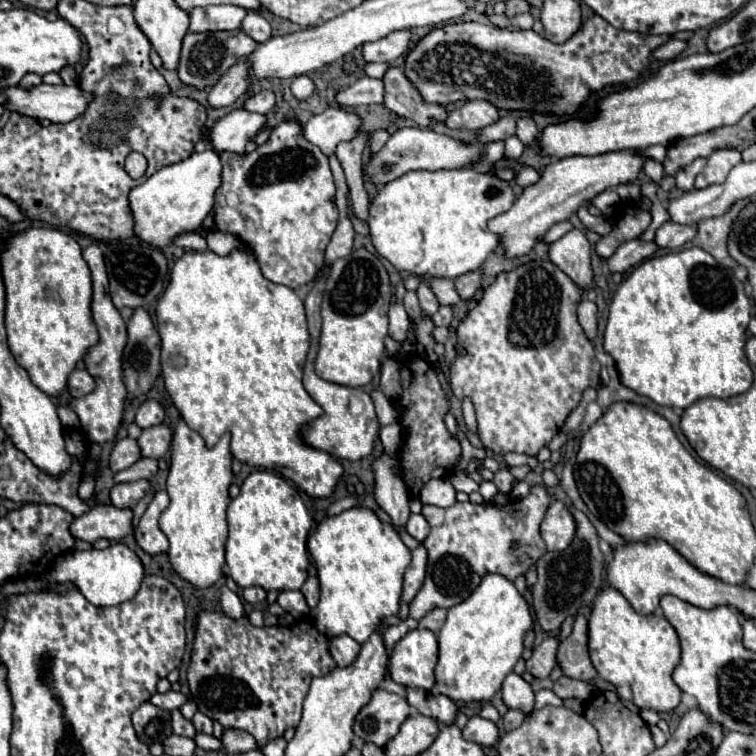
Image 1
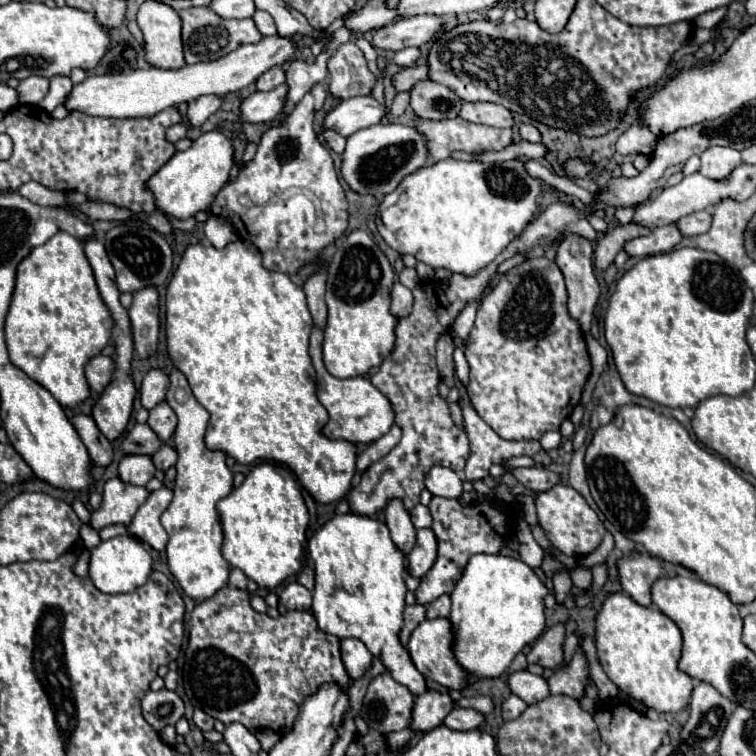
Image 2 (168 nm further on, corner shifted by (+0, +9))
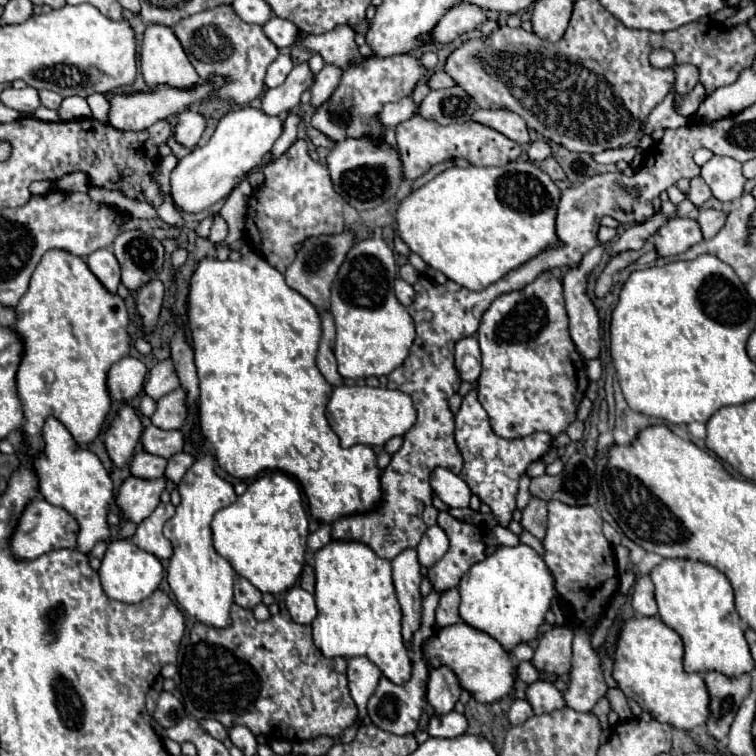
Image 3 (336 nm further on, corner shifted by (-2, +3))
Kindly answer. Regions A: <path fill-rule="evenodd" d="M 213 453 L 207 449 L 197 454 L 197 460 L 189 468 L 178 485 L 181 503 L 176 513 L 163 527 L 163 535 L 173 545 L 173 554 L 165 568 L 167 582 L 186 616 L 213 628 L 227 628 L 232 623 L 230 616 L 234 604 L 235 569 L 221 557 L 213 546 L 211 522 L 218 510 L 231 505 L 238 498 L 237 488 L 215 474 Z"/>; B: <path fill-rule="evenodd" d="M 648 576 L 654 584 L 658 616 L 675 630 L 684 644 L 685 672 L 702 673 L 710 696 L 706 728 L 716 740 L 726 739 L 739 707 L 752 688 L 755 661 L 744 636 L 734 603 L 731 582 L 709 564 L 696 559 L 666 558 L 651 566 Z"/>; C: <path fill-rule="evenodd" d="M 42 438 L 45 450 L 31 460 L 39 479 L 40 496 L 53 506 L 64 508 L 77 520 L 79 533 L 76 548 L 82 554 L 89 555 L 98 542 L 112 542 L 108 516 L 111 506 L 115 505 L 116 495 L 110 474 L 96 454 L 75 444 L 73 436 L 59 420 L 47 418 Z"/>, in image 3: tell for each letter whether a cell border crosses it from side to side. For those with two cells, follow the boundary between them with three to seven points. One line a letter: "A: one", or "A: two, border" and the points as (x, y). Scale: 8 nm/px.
A: one
B: two, border (752, 673), (746, 672), (740, 676), (730, 677), (716, 670), (707, 670), (703, 674)
C: one

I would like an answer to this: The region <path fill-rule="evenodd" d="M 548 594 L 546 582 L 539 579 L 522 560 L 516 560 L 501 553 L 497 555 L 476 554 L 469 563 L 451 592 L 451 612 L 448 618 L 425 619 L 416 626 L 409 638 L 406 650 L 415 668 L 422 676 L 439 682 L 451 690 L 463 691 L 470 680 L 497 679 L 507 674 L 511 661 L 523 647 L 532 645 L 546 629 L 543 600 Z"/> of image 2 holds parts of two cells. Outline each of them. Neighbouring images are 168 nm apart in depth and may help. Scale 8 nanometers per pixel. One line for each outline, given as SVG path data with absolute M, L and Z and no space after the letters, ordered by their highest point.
M501 553L497 555L476 554L469 563L451 592L452 603L448 620L451 621L453 634L453 654L455 661L468 674L469 680L497 679L507 674L511 661L523 647L532 645L534 640L546 629L545 607L543 600L548 594L546 582L539 579L522 560L516 560Z
M448 618L425 619L416 626L405 646L415 668L421 672L422 676L439 682L443 687L451 690L463 691L466 689L470 680L468 674L457 664L453 654L453 634L451 621Z

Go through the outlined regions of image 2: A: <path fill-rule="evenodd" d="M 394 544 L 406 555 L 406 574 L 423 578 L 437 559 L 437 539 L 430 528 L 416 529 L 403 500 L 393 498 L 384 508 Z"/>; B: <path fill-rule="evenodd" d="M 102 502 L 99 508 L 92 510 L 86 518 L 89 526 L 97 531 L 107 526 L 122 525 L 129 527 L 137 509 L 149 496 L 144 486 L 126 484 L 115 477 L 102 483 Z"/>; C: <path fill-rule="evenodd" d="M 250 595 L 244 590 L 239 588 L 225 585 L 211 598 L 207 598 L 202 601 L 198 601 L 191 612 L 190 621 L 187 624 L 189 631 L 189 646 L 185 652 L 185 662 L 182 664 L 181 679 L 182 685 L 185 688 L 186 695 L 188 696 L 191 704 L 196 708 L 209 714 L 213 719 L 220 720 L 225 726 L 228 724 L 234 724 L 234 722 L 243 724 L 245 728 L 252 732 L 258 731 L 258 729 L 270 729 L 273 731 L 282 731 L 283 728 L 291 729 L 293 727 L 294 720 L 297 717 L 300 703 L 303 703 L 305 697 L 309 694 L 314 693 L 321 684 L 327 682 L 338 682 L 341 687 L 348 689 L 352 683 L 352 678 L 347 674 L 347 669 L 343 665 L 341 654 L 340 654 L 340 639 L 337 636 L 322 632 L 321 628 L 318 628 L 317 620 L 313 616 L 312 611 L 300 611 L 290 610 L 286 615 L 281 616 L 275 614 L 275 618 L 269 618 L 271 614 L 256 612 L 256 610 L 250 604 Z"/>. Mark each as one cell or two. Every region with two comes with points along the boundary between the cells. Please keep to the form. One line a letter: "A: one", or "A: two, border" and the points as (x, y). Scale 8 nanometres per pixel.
A: two, border (416, 529), (414, 544), (405, 554)
B: one
C: one

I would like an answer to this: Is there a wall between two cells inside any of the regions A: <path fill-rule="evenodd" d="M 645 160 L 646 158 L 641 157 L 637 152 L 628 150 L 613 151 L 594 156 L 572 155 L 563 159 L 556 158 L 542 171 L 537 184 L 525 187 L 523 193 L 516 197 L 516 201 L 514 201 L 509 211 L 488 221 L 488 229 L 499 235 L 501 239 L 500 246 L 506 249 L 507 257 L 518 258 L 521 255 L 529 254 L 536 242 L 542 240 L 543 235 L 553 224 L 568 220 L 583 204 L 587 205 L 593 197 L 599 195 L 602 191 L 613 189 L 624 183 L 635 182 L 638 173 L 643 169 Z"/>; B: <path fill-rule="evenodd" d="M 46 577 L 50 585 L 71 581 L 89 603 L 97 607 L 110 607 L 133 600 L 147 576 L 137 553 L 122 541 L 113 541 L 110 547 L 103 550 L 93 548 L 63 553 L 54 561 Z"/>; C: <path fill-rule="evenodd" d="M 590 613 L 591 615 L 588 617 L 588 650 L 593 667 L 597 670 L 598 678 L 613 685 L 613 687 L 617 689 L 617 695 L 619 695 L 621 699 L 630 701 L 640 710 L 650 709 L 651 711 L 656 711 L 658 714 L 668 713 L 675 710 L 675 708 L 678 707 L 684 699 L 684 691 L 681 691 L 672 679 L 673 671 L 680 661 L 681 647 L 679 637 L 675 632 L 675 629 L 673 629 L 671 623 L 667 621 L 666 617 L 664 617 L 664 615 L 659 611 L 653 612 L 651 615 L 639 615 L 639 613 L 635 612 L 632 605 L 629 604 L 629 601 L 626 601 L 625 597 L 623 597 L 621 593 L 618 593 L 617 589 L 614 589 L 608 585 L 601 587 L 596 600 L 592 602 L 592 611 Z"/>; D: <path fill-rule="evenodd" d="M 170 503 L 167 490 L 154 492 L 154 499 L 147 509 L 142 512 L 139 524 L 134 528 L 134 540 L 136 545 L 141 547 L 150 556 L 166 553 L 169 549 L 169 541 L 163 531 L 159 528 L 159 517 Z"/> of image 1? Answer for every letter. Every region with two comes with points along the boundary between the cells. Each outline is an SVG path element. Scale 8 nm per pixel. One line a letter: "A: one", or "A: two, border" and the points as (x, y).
A: one
B: one
C: one
D: one

